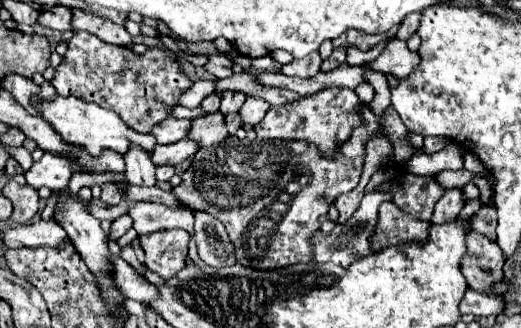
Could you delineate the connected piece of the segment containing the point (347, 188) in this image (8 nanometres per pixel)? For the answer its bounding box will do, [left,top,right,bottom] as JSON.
[171,106,377,270]

